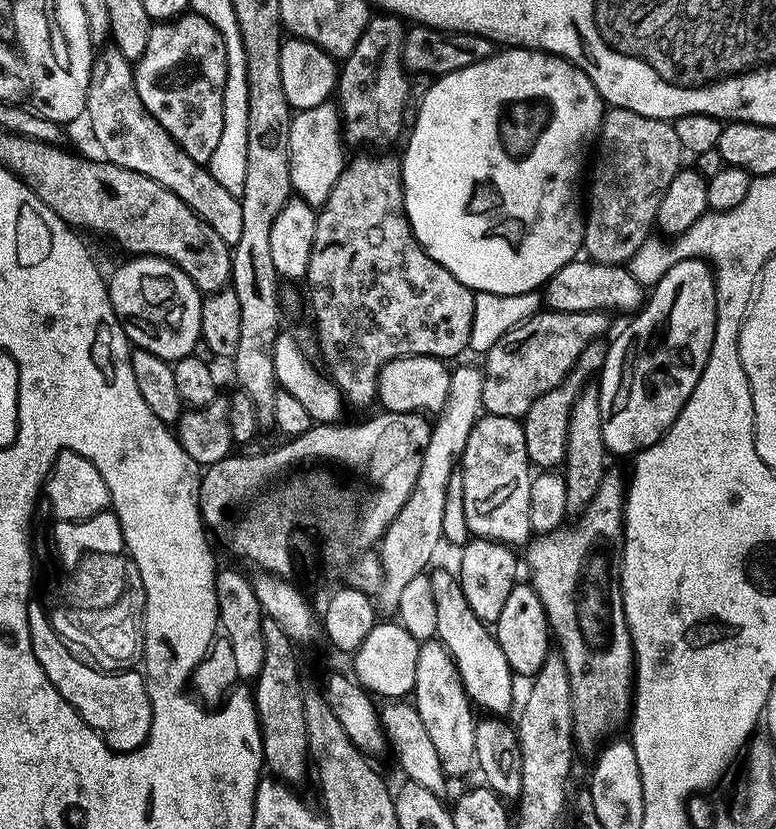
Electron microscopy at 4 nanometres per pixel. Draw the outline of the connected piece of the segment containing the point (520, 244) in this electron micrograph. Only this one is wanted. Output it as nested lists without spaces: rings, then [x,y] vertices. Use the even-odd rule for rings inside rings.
[[[508,46],[508,47],[505,47],[505,48],[504,48],[504,49],[503,49],[503,50],[500,50],[500,51],[497,51],[497,52],[496,52],[496,53],[495,53],[495,54],[493,54],[493,55],[490,55],[490,56],[488,56],[488,57],[486,57],[486,58],[485,58],[485,60],[477,60],[477,61],[476,61],[476,63],[474,63],[474,64],[471,64],[471,65],[470,65],[470,66],[466,66],[466,67],[465,67],[465,68],[463,68],[463,69],[462,69],[462,70],[454,70],[454,71],[453,71],[453,72],[447,72],[447,74],[445,74],[445,75],[444,75],[444,76],[442,76],[442,77],[439,77],[439,78],[436,78],[436,79],[433,79],[433,81],[432,81],[432,84],[431,84],[431,85],[430,85],[430,86],[429,86],[429,88],[428,88],[428,92],[427,92],[427,93],[425,93],[425,95],[424,95],[424,96],[423,96],[423,97],[422,97],[422,99],[421,99],[421,100],[420,100],[420,101],[419,101],[419,104],[420,104],[420,113],[418,113],[418,114],[417,114],[417,116],[416,116],[416,125],[414,125],[414,126],[413,126],[413,128],[412,128],[412,133],[410,133],[410,132],[411,132],[411,128],[410,128],[410,131],[409,131],[409,132],[408,132],[408,133],[407,133],[407,136],[408,136],[408,135],[409,135],[409,136],[408,136],[408,149],[406,149],[406,150],[405,150],[405,152],[404,152],[404,156],[403,156],[403,155],[402,155],[402,175],[403,175],[403,178],[404,178],[404,209],[405,209],[405,210],[406,210],[406,214],[407,214],[407,215],[408,215],[408,221],[409,221],[409,222],[410,222],[410,226],[411,226],[411,227],[412,227],[412,232],[413,232],[413,234],[415,234],[415,235],[416,235],[416,240],[417,240],[417,241],[418,241],[418,243],[420,243],[420,245],[422,245],[422,246],[423,246],[423,247],[424,247],[424,249],[425,249],[425,250],[426,250],[426,254],[430,254],[430,258],[434,258],[434,262],[438,262],[438,263],[439,263],[439,264],[441,264],[441,265],[442,265],[442,266],[446,266],[446,270],[450,270],[450,274],[454,274],[454,278],[458,278],[458,282],[462,282],[462,286],[466,286],[466,287],[467,287],[467,288],[470,288],[470,289],[472,289],[472,291],[473,291],[473,292],[475,292],[475,293],[477,293],[477,292],[489,292],[489,293],[490,293],[490,294],[498,294],[498,295],[499,295],[499,296],[505,296],[505,295],[506,295],[506,294],[526,294],[526,293],[527,293],[527,292],[535,292],[535,291],[537,291],[537,290],[540,290],[540,289],[543,289],[543,288],[544,288],[544,287],[545,287],[545,285],[547,285],[547,282],[548,282],[548,280],[549,280],[549,278],[550,278],[550,277],[552,277],[552,276],[553,276],[553,275],[554,275],[554,274],[558,274],[558,270],[562,270],[562,266],[566,266],[566,265],[567,265],[567,264],[568,264],[568,263],[569,263],[569,262],[571,262],[571,260],[575,260],[575,259],[577,259],[577,256],[578,256],[578,253],[579,253],[579,252],[580,252],[580,251],[581,251],[581,248],[582,248],[582,245],[583,245],[583,242],[584,242],[584,221],[585,221],[585,219],[586,219],[586,204],[585,204],[585,201],[584,201],[584,200],[583,200],[583,199],[582,199],[582,192],[581,192],[581,196],[580,196],[580,179],[582,179],[582,178],[583,178],[583,176],[584,176],[584,179],[585,179],[585,176],[586,176],[586,168],[585,168],[585,172],[584,172],[584,163],[586,163],[586,162],[587,162],[587,160],[588,160],[588,163],[589,163],[589,160],[590,160],[590,152],[589,152],[589,156],[588,156],[588,147],[590,147],[590,146],[591,146],[591,144],[592,144],[592,147],[593,147],[593,144],[594,144],[594,141],[595,141],[595,140],[596,140],[596,139],[597,139],[597,136],[598,136],[598,133],[599,133],[599,130],[600,130],[600,125],[601,125],[601,124],[603,124],[603,123],[604,123],[604,114],[605,114],[605,111],[606,111],[606,105],[605,105],[605,102],[604,102],[604,99],[603,99],[603,98],[601,98],[601,96],[600,96],[600,92],[599,92],[599,91],[598,91],[598,89],[597,89],[597,88],[596,88],[596,81],[595,81],[595,80],[591,80],[591,78],[589,78],[589,77],[588,77],[588,76],[587,76],[587,75],[586,75],[586,74],[585,74],[585,73],[584,73],[584,72],[583,72],[583,70],[581,70],[581,68],[577,68],[577,67],[576,67],[576,65],[574,65],[574,64],[571,64],[571,62],[569,62],[569,60],[566,60],[566,59],[564,59],[564,57],[562,57],[562,56],[555,56],[555,55],[554,55],[554,53],[552,53],[552,52],[542,52],[542,51],[539,51],[539,50],[537,50],[537,49],[535,49],[535,48],[518,48],[518,47],[515,47],[515,46]]]

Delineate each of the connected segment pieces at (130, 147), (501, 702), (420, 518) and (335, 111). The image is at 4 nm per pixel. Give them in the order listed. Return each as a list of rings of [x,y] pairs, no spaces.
[[[104,46],[95,53],[86,90],[86,121],[92,127],[92,136],[100,147],[99,155],[112,164],[122,166],[126,170],[134,170],[134,174],[146,174],[146,178],[154,178],[158,186],[166,186],[190,210],[194,210],[207,222],[230,246],[236,245],[242,238],[242,206],[237,193],[226,190],[222,182],[218,182],[208,173],[207,167],[194,162],[179,142],[161,126],[155,118],[142,106],[142,98],[138,98],[136,83],[132,77],[133,65],[122,58],[122,50],[114,46]]]
[[[440,568],[436,573],[431,573],[430,587],[434,610],[438,610],[436,636],[454,658],[469,700],[477,709],[485,708],[485,713],[508,714],[504,712],[512,708],[514,673],[506,662],[506,654],[502,654],[502,646],[498,646],[495,635],[480,621],[478,614],[470,610],[470,602],[466,602],[466,594],[462,594],[455,571],[447,572],[446,569]]]
[[[464,364],[460,369],[457,367],[452,373],[448,401],[432,424],[430,442],[422,454],[422,470],[418,472],[418,482],[410,498],[406,498],[402,510],[398,510],[398,514],[388,523],[388,529],[379,541],[378,559],[384,571],[384,579],[380,581],[378,589],[378,608],[381,613],[395,613],[406,582],[411,582],[415,576],[425,571],[424,567],[431,562],[436,547],[444,540],[442,518],[446,514],[448,484],[454,479],[452,463],[455,460],[457,463],[458,458],[463,457],[470,430],[484,412],[483,381],[483,371],[472,364]]]
[[[329,102],[302,110],[290,122],[290,182],[299,199],[313,206],[323,206],[330,198],[330,190],[344,172],[346,141],[342,131],[340,109]]]

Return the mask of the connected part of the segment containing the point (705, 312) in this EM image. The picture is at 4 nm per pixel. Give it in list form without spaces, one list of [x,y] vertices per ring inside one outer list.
[[[703,259],[679,260],[670,270],[660,279],[651,289],[646,303],[631,317],[632,320],[616,336],[616,341],[607,345],[604,353],[604,363],[599,369],[598,387],[600,389],[600,421],[602,422],[602,440],[604,447],[609,453],[612,452],[632,452],[639,453],[641,450],[648,448],[651,444],[663,438],[668,427],[678,418],[678,414],[686,406],[690,394],[694,394],[694,386],[698,386],[698,378],[702,378],[702,370],[710,358],[710,350],[714,342],[716,333],[716,277],[709,265]]]

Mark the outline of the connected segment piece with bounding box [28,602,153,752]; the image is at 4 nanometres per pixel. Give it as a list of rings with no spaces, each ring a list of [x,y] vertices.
[[[36,602],[28,605],[28,638],[46,678],[66,698],[89,729],[100,731],[99,739],[114,752],[132,752],[139,748],[152,725],[152,698],[145,677],[136,670],[99,672],[71,657],[64,643],[54,634],[48,612]]]

